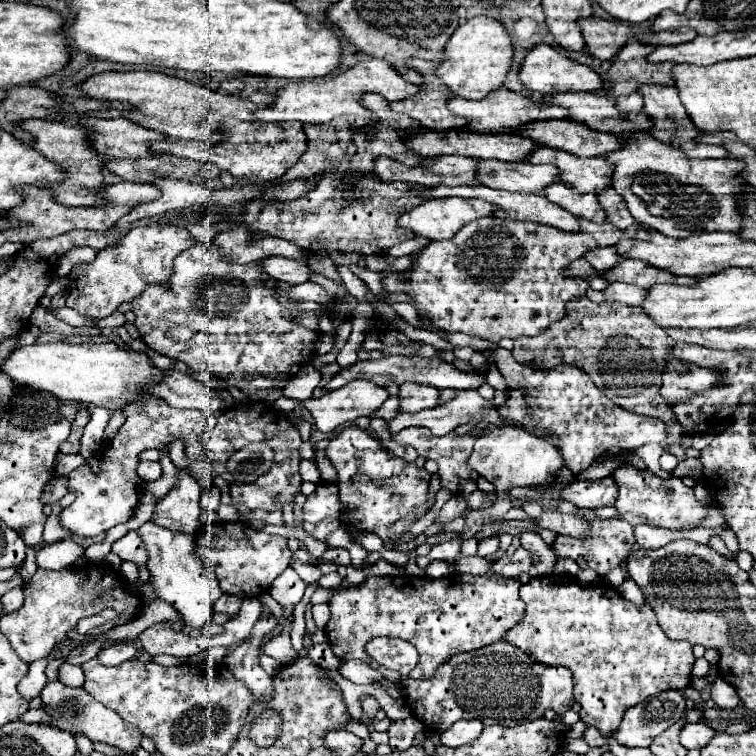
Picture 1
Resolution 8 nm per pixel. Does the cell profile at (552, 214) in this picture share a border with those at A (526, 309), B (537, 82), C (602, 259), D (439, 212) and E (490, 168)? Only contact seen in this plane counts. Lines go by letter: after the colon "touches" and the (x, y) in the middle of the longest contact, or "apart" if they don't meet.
A: touches (542, 224)
B: apart
C: apart
D: touches (467, 197)
E: touches (509, 191)

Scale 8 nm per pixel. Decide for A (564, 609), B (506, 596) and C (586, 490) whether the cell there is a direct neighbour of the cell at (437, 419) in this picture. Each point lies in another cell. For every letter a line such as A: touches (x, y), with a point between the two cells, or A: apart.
A: apart
B: apart
C: apart

